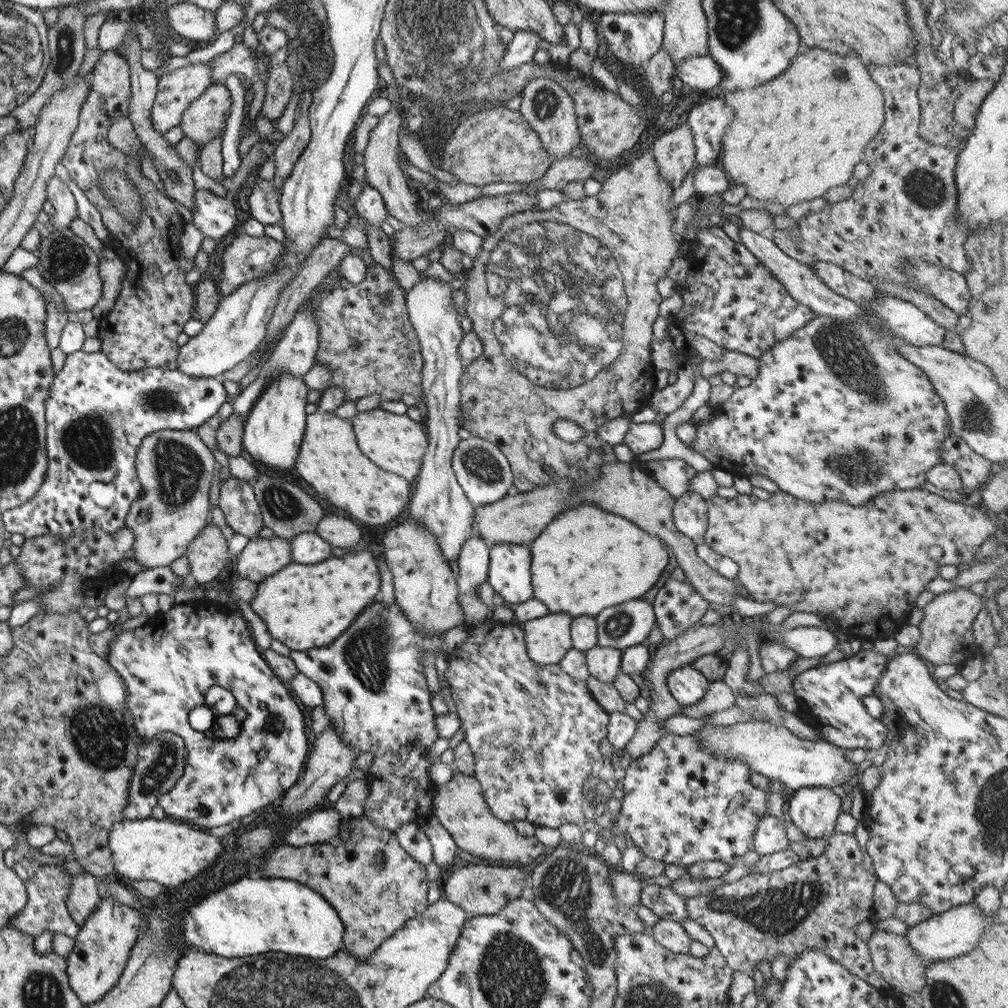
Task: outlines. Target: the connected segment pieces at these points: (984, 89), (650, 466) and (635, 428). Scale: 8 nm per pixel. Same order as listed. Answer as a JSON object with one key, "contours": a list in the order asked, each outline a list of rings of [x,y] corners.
{"contours":[[[[972,79],[968,87],[955,99],[953,107],[954,124],[972,130],[981,101],[989,94],[995,80]]],[[[651,460],[642,463],[643,470],[653,482],[657,482],[674,500],[687,491],[689,479],[696,471],[683,460]]],[[[630,422],[627,432],[622,436],[622,443],[635,456],[649,453],[661,444],[662,430],[659,423]]]]}

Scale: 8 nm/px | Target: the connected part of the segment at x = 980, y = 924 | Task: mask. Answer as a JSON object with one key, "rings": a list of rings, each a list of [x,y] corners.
{"rings":[[[972,900],[972,902],[958,904],[939,914],[932,914],[927,920],[908,927],[905,940],[909,942],[911,950],[919,954],[921,962],[926,966],[935,960],[947,960],[947,958],[969,952],[971,946],[976,944],[977,938],[981,938],[985,928],[995,922],[997,922],[996,912],[993,916],[987,916]]]}

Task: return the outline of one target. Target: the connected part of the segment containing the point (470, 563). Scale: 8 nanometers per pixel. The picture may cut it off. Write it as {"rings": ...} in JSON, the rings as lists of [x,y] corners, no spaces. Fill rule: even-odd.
{"rings":[[[473,534],[464,540],[458,554],[457,603],[464,614],[463,623],[474,625],[489,619],[491,609],[477,599],[477,586],[486,580],[488,548],[480,536]]]}

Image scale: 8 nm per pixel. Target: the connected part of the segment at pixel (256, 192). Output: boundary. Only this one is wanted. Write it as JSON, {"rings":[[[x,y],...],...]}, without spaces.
{"rings":[[[259,177],[248,196],[251,218],[263,225],[276,224],[281,215],[278,207],[278,194],[271,181]]]}

